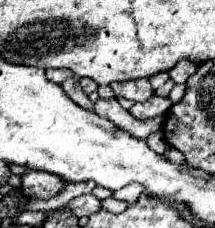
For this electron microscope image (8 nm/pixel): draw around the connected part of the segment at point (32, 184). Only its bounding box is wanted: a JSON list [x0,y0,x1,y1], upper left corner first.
[21,170,67,200]

